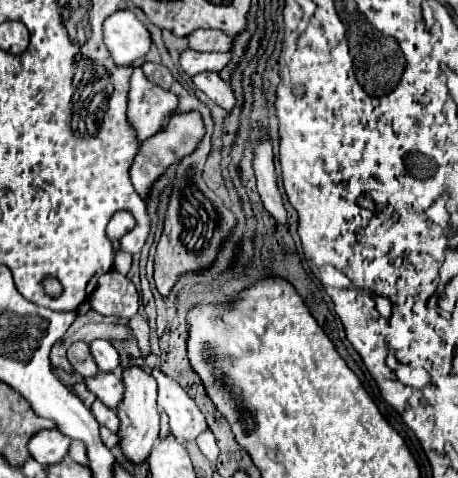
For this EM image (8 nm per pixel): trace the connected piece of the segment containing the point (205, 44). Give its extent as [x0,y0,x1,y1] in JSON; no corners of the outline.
[188,29,232,51]

